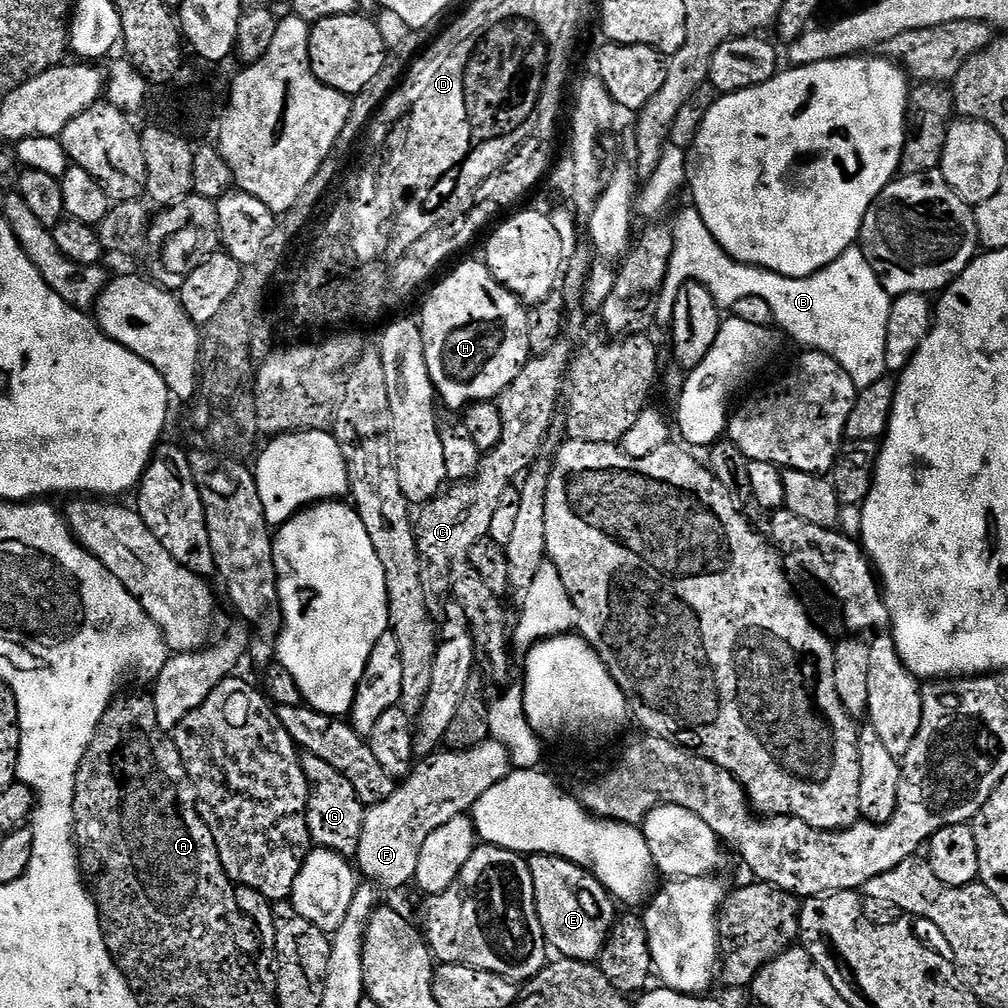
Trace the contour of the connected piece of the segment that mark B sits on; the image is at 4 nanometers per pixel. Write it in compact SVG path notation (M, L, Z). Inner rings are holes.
M687 206L676 216L676 221L671 221L670 227L672 230L672 253L670 254L670 266L666 270L666 282L662 286L662 294L658 302L658 310L656 311L656 324L668 326L672 323L672 315L674 314L674 302L678 298L678 290L682 290L682 286L686 286L692 280L698 282L702 286L706 286L706 290L710 290L710 294L714 294L714 302L722 310L731 310L734 302L738 302L742 298L766 298L766 303L772 311L772 319L775 327L779 329L785 337L789 336L792 340L797 340L798 343L804 344L805 349L814 352L825 352L830 358L834 358L834 362L838 362L842 366L842 370L846 370L846 374L850 374L850 378L854 378L857 389L865 388L866 386L874 386L874 382L878 382L888 372L886 366L886 326L890 322L890 310L892 309L893 297L889 296L888 291L882 286L882 282L874 274L874 270L870 266L870 262L864 257L864 252L858 246L847 248L843 254L834 262L830 262L830 266L826 266L822 270L818 270L812 276L806 278L790 278L783 276L777 272L771 272L766 268L759 268L753 264L743 264L736 260L732 255L724 250L722 246L714 238L714 234L710 234L710 230L706 230L706 222L702 222L702 214L698 214L698 210L694 206Z

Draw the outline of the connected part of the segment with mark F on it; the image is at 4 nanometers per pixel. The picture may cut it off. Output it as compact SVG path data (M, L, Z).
M491 738L467 750L440 750L423 757L397 783L394 794L390 794L386 802L378 802L365 811L354 857L359 873L390 890L410 884L415 879L418 854L422 854L426 838L430 838L438 826L446 826L450 818L471 813L478 798L482 798L490 786L505 780L513 768L508 747Z

